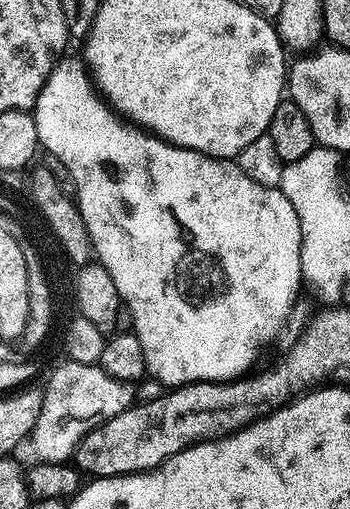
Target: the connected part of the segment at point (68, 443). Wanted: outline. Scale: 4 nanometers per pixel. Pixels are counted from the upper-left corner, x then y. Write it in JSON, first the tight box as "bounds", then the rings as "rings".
{"bounds":[30,359,138,464],"rings":[[[69,359],[60,363],[62,364],[53,370],[48,385],[43,385],[42,414],[38,414],[38,422],[30,437],[30,445],[32,444],[33,450],[36,451],[35,459],[45,464],[65,463],[75,453],[78,442],[84,435],[110,418],[122,414],[122,410],[131,408],[138,396],[137,389],[131,383],[116,380],[106,374],[99,364],[83,364]]]}

